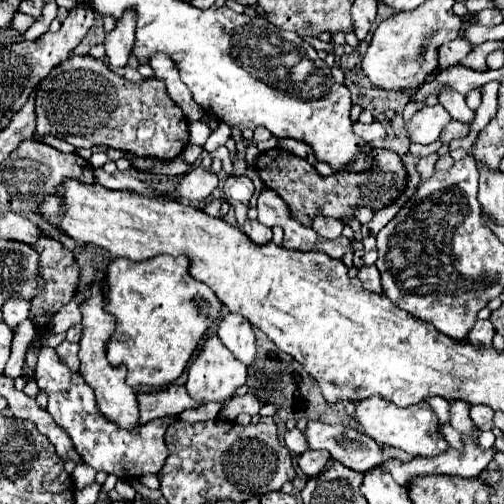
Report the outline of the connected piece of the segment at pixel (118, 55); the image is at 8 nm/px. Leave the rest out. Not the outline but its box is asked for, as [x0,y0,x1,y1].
[105,11,135,67]

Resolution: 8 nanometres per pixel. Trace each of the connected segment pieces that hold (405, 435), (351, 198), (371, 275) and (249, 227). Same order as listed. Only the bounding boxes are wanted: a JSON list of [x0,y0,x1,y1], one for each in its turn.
[[355,395,449,455],[255,147,407,227],[359,265,383,293],[243,219,273,243]]

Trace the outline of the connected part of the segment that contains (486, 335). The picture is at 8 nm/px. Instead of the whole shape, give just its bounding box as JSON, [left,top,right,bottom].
[469,321,495,347]

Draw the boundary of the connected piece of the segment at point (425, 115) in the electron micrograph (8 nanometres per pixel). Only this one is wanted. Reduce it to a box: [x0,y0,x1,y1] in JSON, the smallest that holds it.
[405,104,451,143]

